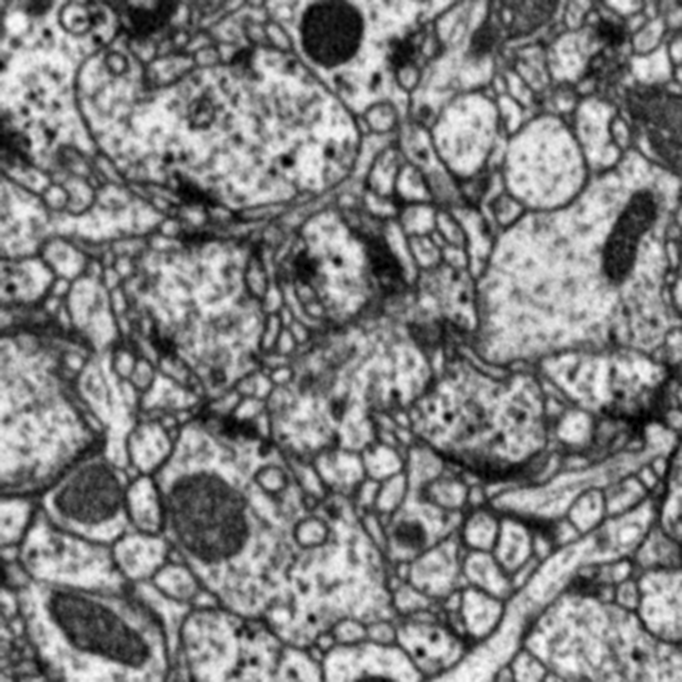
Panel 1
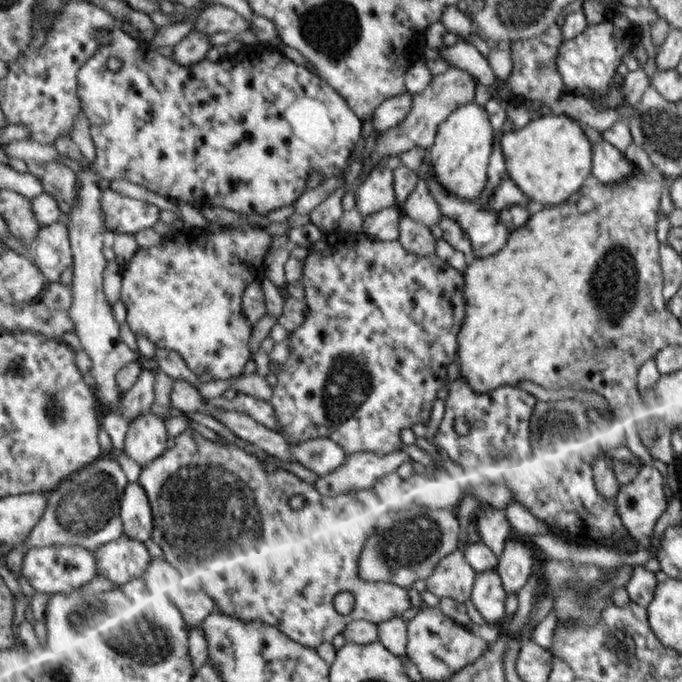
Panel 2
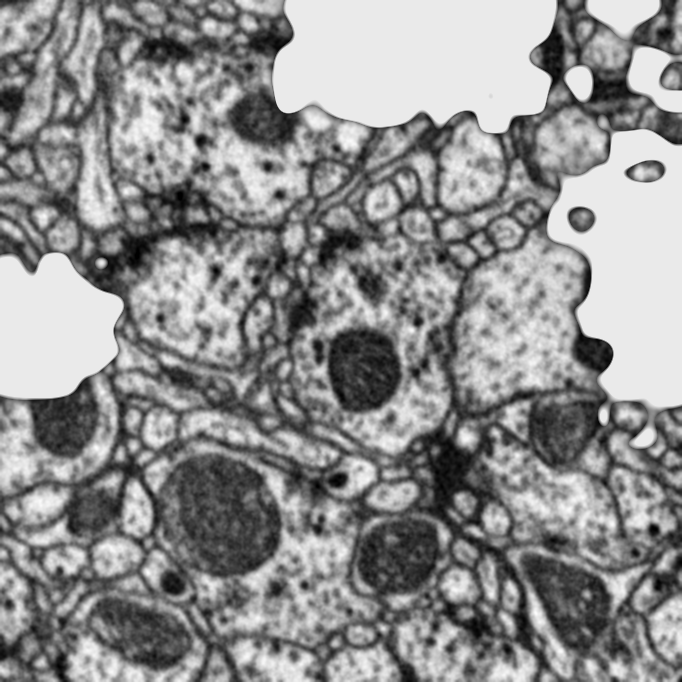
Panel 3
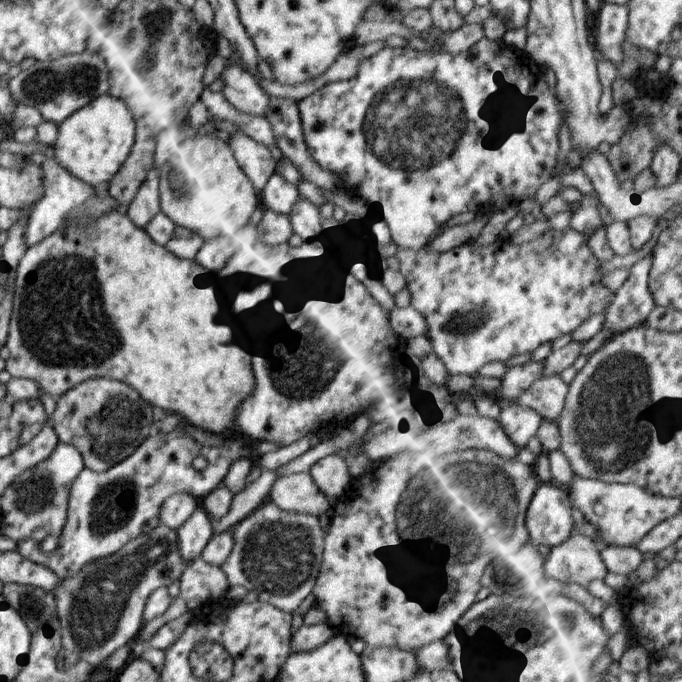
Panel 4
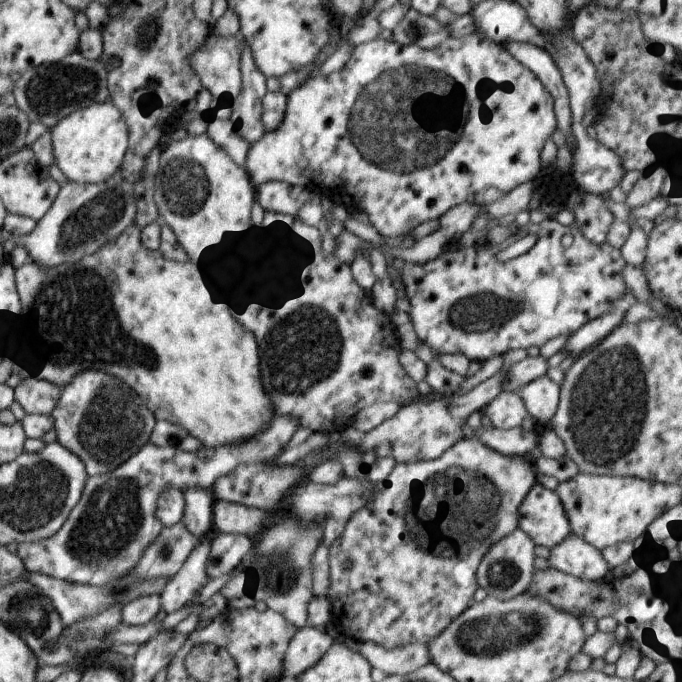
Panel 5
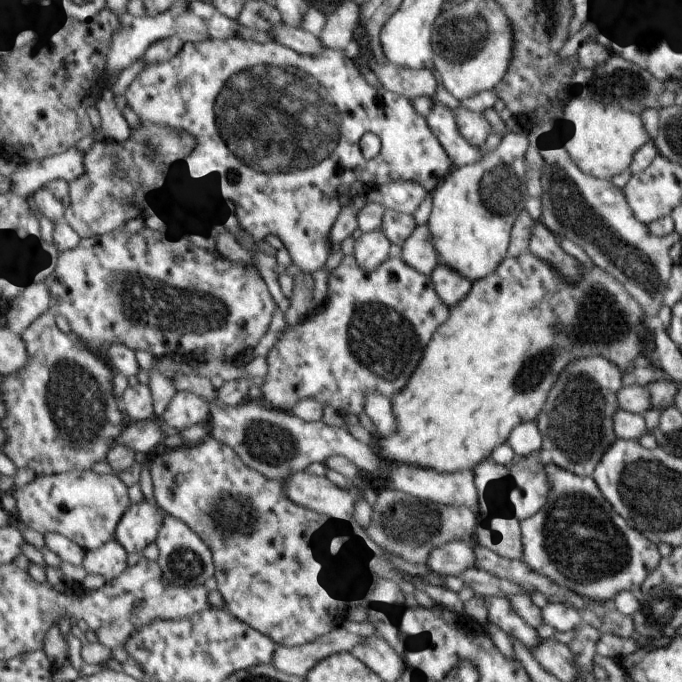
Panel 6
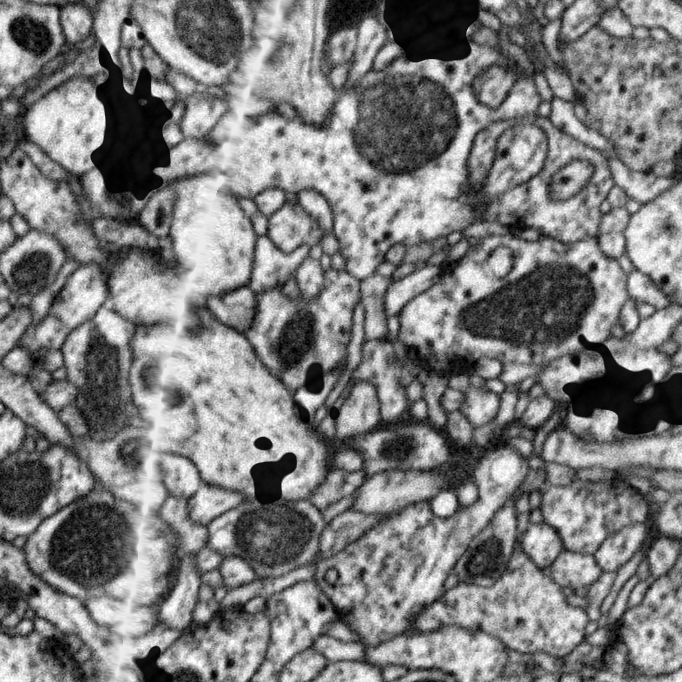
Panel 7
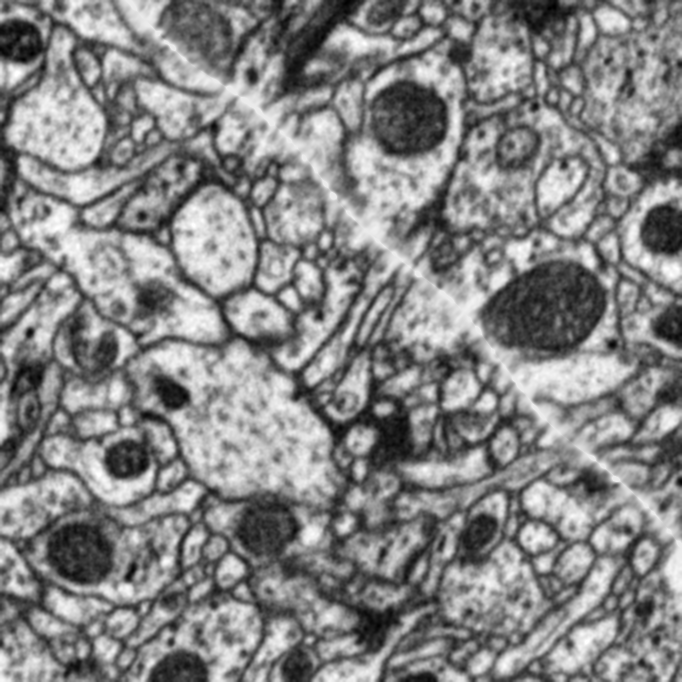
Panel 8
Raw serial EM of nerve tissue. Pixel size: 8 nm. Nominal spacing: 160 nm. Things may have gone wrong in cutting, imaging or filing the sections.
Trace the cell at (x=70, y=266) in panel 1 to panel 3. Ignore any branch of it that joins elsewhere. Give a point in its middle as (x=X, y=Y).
(x=65, y=237)

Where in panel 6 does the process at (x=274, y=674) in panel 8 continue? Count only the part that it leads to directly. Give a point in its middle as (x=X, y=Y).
(x=376, y=652)

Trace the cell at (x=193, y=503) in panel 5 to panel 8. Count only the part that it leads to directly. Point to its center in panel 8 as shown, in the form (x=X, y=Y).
(x=158, y=436)

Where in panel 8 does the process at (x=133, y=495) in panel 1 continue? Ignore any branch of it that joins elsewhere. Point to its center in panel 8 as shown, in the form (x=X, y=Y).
(x=534, y=539)

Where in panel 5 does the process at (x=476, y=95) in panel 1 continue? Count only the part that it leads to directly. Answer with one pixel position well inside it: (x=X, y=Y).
(x=207, y=201)

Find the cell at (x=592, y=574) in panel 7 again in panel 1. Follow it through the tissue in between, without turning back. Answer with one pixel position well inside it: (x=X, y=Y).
(x=142, y=555)

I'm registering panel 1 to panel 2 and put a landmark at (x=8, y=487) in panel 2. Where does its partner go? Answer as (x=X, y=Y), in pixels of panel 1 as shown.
(x=14, y=484)

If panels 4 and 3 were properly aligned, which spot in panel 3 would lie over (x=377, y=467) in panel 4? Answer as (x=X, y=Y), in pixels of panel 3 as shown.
(x=301, y=472)

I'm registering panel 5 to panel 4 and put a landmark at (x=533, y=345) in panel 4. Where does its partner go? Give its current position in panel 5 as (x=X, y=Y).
(x=530, y=340)

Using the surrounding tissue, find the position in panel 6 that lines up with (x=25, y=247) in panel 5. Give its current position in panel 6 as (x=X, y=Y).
(x=656, y=247)

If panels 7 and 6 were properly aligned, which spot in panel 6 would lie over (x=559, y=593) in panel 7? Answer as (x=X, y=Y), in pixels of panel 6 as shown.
(x=120, y=587)

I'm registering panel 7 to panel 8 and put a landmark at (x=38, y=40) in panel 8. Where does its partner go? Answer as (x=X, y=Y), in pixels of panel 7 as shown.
(x=44, y=38)

